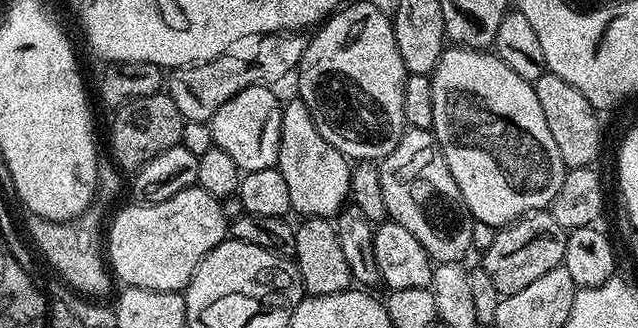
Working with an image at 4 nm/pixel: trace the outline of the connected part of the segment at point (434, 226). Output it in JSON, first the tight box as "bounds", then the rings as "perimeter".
{"bounds":[379,130,473,263],"perimeter":[[[404,130],[397,148],[379,162],[379,171],[388,219],[413,232],[436,263],[462,263],[471,250],[473,219],[461,196],[461,188],[457,188],[457,180],[453,180],[453,172],[449,172],[449,164],[445,164],[434,133]]]}

